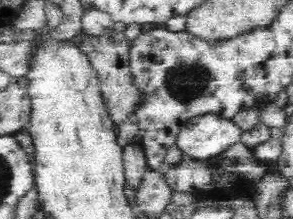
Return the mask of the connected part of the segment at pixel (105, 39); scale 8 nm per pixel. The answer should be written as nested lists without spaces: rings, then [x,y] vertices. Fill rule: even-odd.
[[[116,30],[100,35],[100,37],[90,37],[81,32],[70,39],[82,52],[88,54],[90,63],[97,73],[100,82],[101,96],[104,100],[109,118],[114,125],[120,125],[126,116],[129,116],[139,102],[138,90],[131,84],[132,74],[129,66],[129,49],[131,43],[128,38]]]

